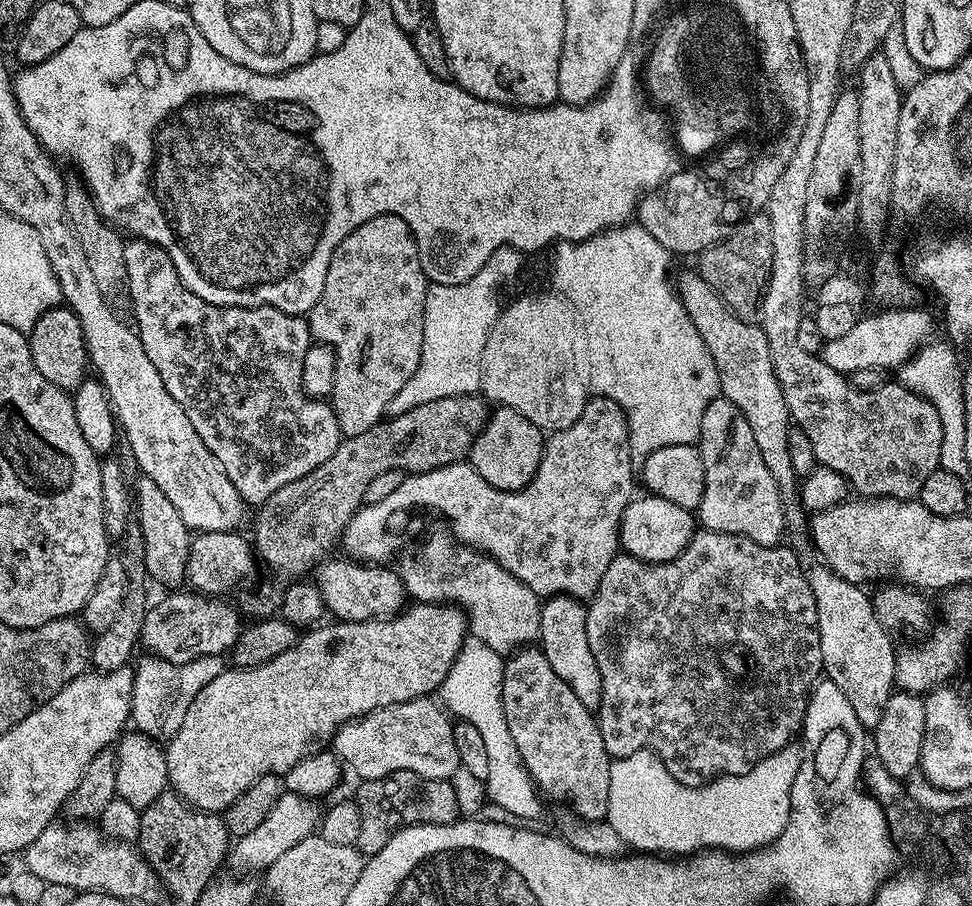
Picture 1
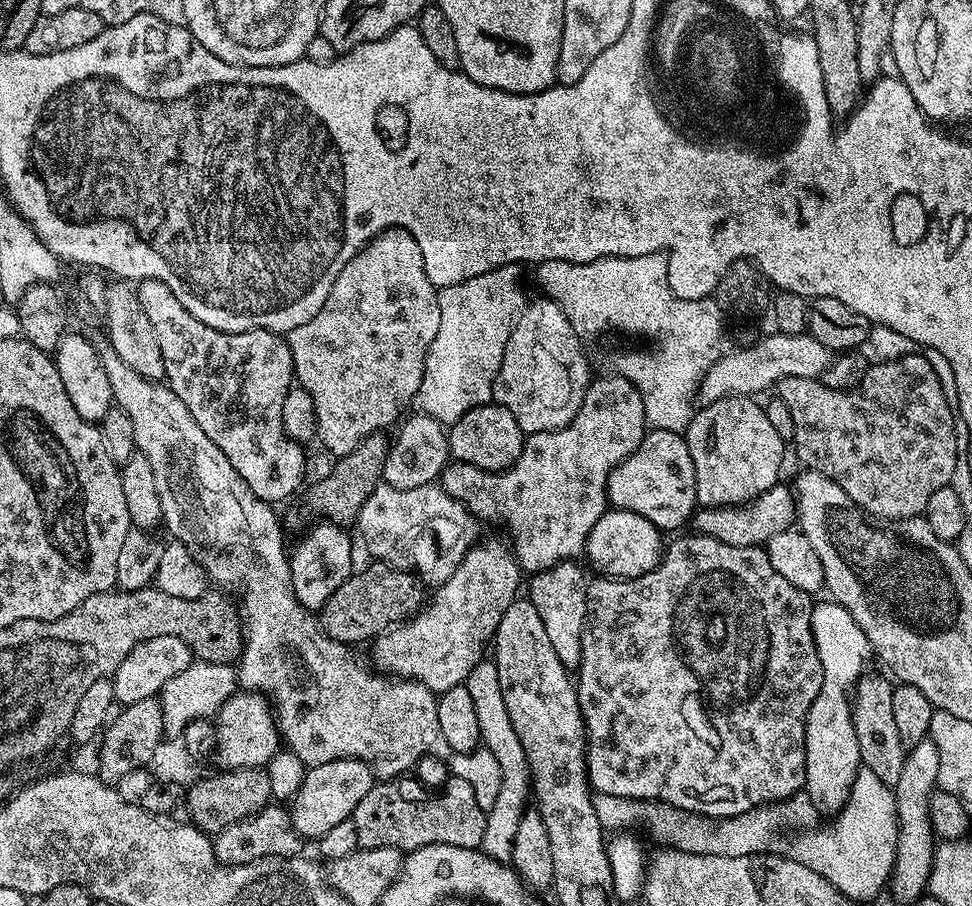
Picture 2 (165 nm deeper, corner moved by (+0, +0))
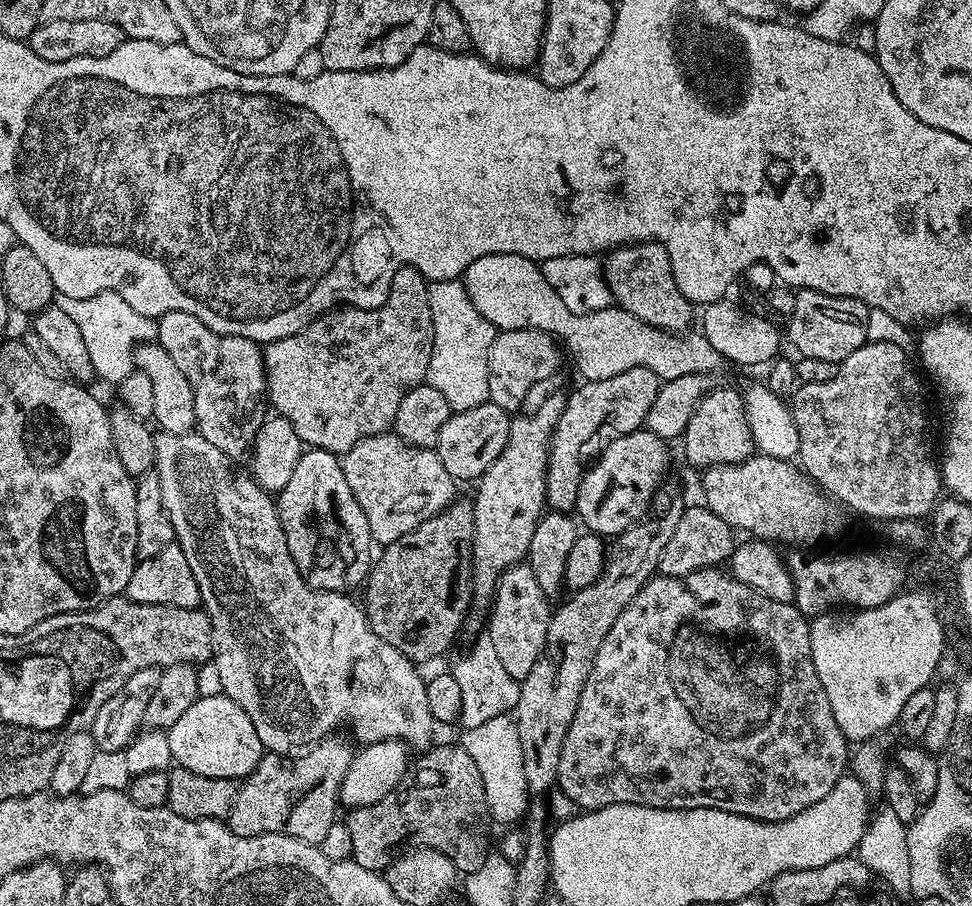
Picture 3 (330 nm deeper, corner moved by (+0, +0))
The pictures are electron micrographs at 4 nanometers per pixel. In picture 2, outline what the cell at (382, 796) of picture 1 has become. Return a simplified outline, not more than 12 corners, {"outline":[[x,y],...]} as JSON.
{"outline":[[454,775],[384,778],[350,819],[360,848],[480,848],[488,817]]}

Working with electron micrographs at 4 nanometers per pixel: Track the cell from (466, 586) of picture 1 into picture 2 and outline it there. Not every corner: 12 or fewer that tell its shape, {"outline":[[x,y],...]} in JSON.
{"outline":[[381,482],[356,515],[372,558],[444,584],[481,535],[436,484]]}

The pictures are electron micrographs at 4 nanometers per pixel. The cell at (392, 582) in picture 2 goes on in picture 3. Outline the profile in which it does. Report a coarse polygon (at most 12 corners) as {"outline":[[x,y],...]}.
{"outline":[[472,500],[379,553],[368,625],[440,656],[473,607]]}

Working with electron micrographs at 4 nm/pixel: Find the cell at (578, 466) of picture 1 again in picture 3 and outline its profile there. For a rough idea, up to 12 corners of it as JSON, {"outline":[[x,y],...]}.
{"outline":[[654,370],[583,381],[552,431],[549,509],[575,509],[586,467],[641,431]]}

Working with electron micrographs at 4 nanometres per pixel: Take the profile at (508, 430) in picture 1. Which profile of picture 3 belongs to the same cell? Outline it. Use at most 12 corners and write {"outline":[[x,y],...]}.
{"outline":[[496,404],[453,412],[434,449],[457,482],[479,481],[506,448]]}

